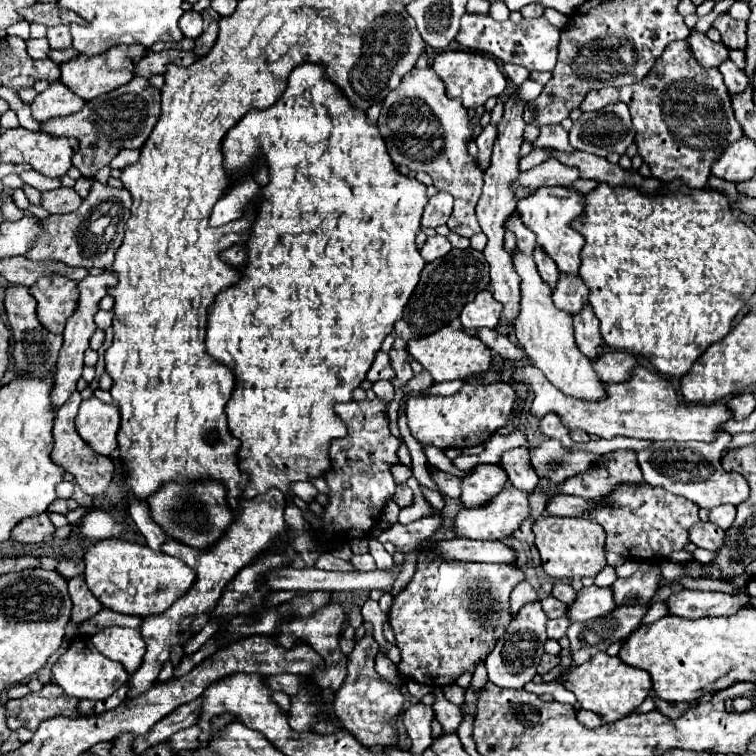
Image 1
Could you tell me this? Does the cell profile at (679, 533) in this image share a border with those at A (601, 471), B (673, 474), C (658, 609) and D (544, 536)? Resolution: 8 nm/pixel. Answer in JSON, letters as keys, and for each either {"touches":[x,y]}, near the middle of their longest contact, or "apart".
{"A":{"touches":[616,485]},"B":{"touches":[672,492]},"C":"apart","D":{"touches":[602,528]}}

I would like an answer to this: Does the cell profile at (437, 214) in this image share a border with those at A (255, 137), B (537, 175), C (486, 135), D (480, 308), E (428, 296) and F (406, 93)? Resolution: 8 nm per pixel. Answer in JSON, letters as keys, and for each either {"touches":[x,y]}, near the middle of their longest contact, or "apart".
{"A":{"touches":[422,212]},"B":"apart","C":"apart","D":"apart","E":"apart","F":{"touches":[453,203]}}

